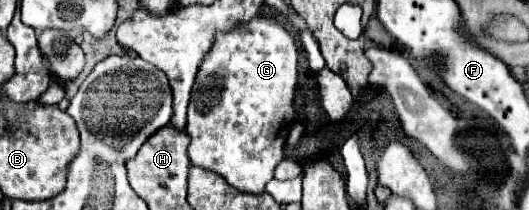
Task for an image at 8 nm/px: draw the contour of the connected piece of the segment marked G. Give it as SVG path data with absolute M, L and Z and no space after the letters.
M256 16L246 28L236 28L234 32L218 36L210 56L206 56L196 84L192 88L192 100L188 106L186 132L190 137L188 156L194 166L216 172L230 186L262 194L264 186L274 178L276 164L284 158L284 142L296 120L294 92L296 92L296 72L298 72L298 48L294 38L270 18Z

